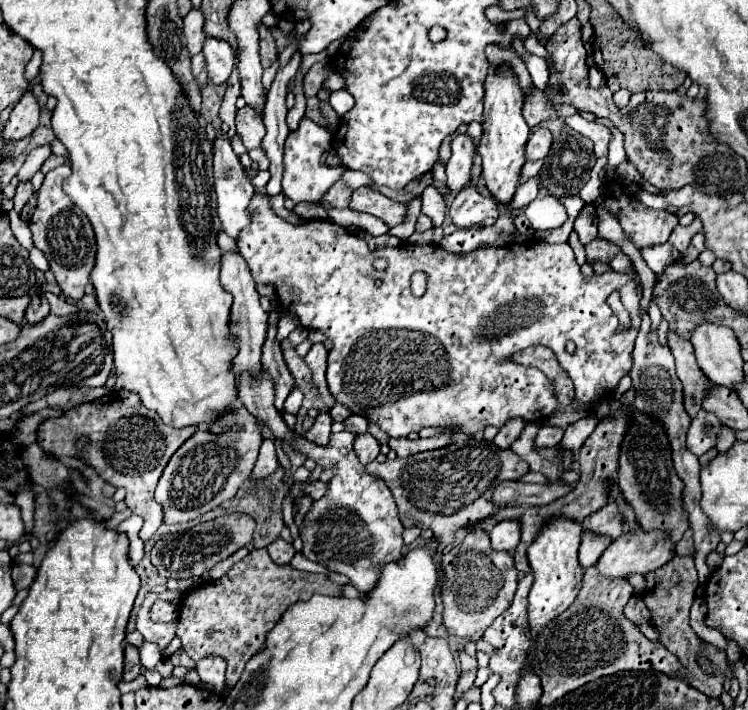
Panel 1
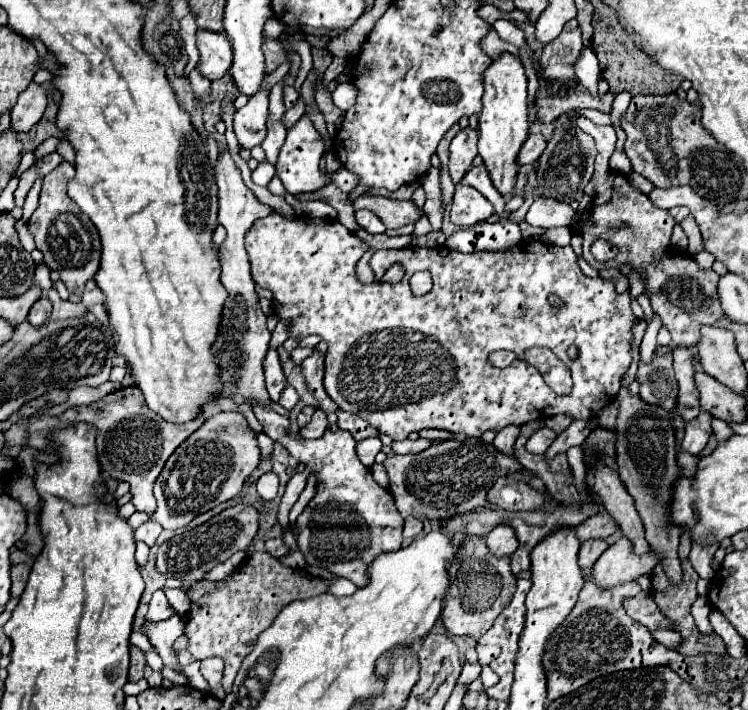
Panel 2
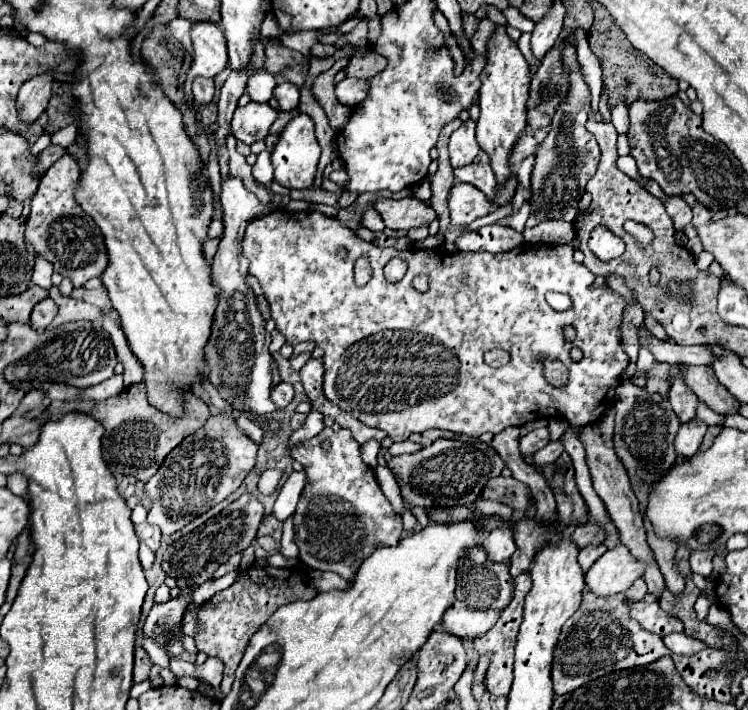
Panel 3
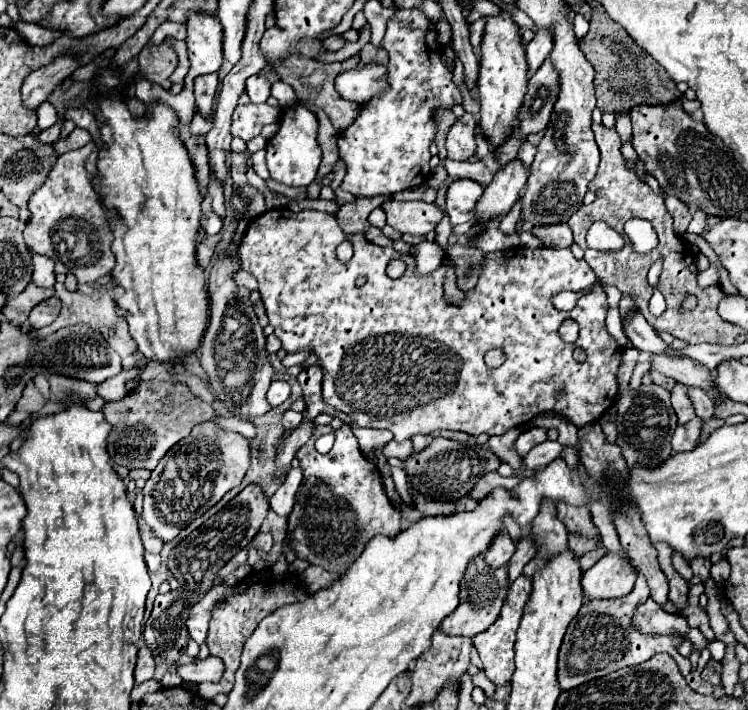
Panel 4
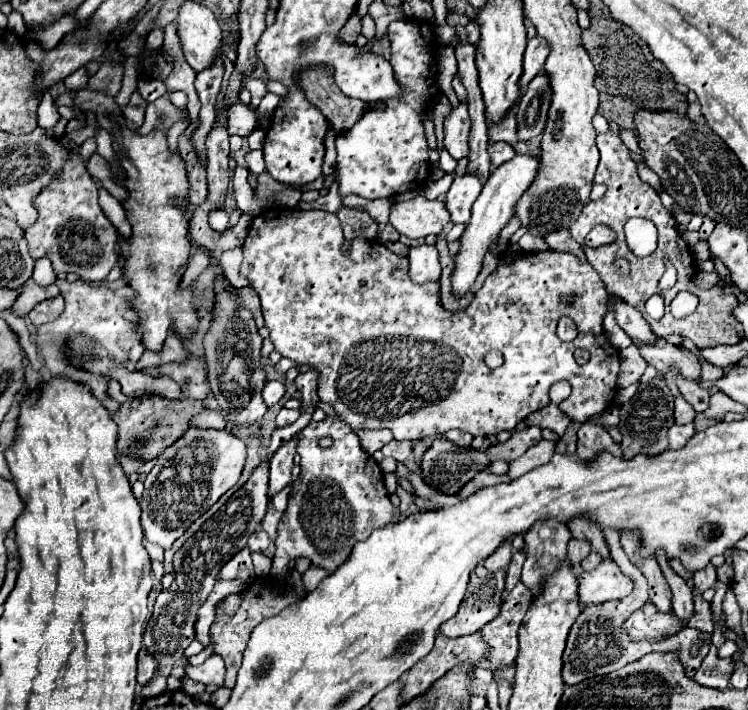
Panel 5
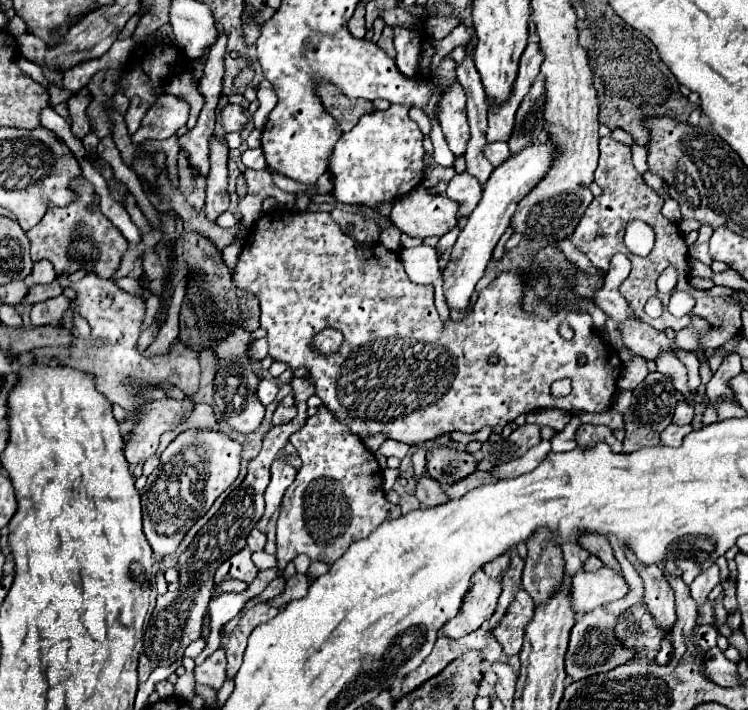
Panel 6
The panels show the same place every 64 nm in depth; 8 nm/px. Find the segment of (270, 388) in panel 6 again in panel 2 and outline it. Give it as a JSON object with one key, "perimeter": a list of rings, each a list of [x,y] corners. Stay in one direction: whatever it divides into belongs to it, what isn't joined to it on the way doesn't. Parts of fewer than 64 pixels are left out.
{"perimeter":[[[286,386],[284,388],[284,392],[280,394],[280,406],[284,406],[286,410],[290,410],[290,408],[294,408],[294,404],[298,402],[298,392],[292,388],[292,386]]]}

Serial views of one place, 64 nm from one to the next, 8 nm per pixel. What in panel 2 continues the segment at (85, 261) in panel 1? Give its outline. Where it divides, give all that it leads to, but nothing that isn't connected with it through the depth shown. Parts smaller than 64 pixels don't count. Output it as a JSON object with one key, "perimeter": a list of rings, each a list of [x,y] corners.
{"perimeter":[[[64,160],[60,166],[44,176],[38,208],[28,220],[28,232],[34,236],[36,248],[44,254],[44,262],[52,270],[60,272],[60,280],[68,286],[68,290],[74,294],[82,294],[84,284],[94,278],[100,268],[102,244],[92,220],[84,212],[80,212],[78,204],[72,198],[68,198],[68,182],[74,178],[74,174],[76,168]]]}

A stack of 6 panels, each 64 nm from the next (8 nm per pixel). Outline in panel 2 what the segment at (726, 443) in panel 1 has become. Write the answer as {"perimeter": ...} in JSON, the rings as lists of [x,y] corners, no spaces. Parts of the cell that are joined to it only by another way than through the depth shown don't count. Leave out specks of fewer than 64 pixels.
{"perimeter":[[[712,418],[712,430],[718,440],[726,440],[728,436],[732,436],[732,428],[728,426],[728,422],[724,422],[720,418]]]}

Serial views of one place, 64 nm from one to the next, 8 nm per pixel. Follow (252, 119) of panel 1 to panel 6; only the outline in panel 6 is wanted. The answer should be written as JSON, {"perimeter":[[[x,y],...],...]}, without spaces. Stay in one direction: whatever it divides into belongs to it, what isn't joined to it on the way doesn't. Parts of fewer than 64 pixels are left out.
{"perimeter":[[[226,104],[220,110],[220,118],[222,118],[222,126],[226,132],[240,132],[246,126],[244,110],[238,104]]]}

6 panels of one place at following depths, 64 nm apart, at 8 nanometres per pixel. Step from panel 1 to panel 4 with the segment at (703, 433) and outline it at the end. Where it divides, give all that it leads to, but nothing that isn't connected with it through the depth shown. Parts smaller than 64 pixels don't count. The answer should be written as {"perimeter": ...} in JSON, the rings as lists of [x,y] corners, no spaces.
{"perimeter":[[[700,418],[690,420],[688,424],[676,426],[674,434],[672,434],[672,450],[674,452],[688,452],[696,446],[700,436]]]}

